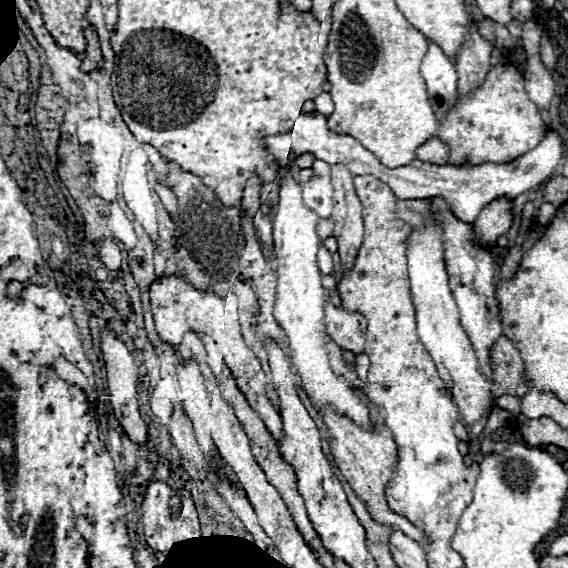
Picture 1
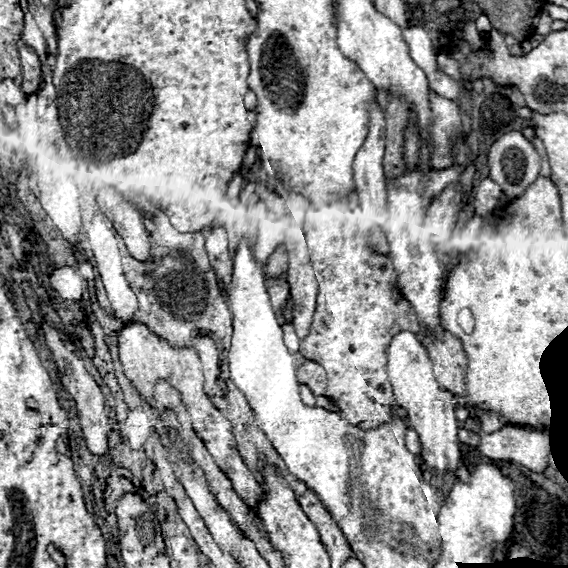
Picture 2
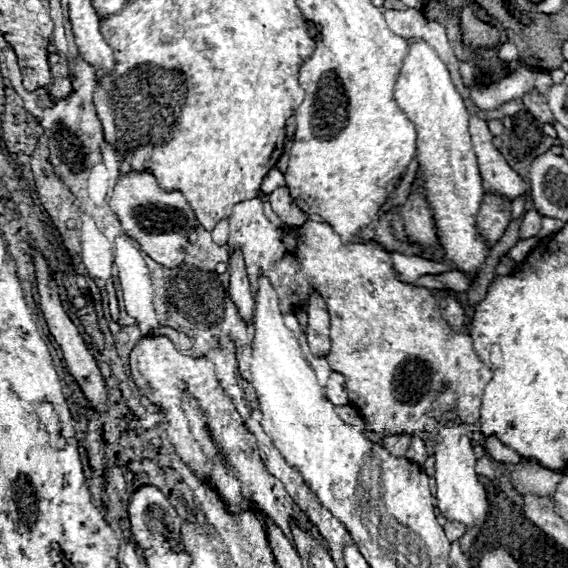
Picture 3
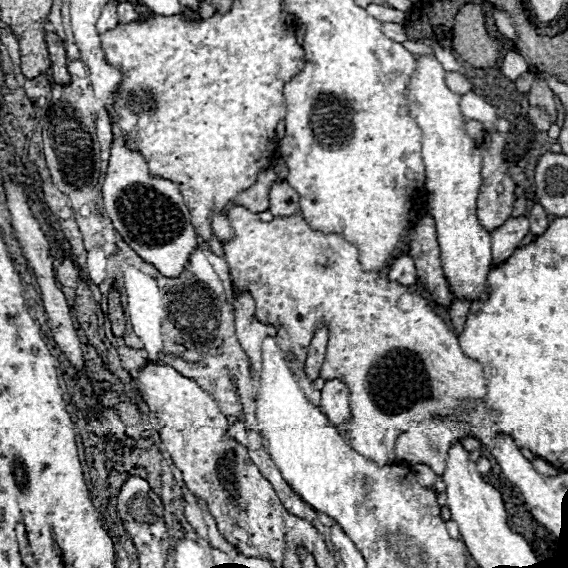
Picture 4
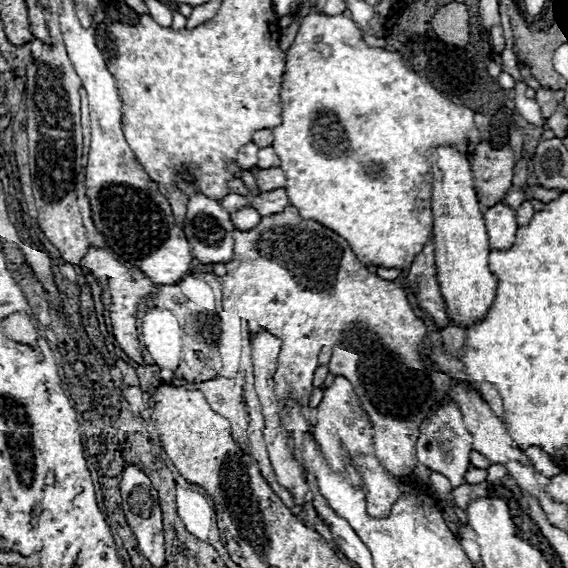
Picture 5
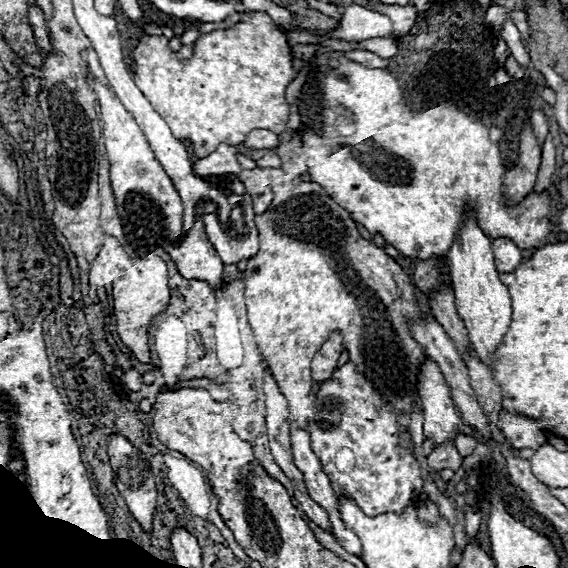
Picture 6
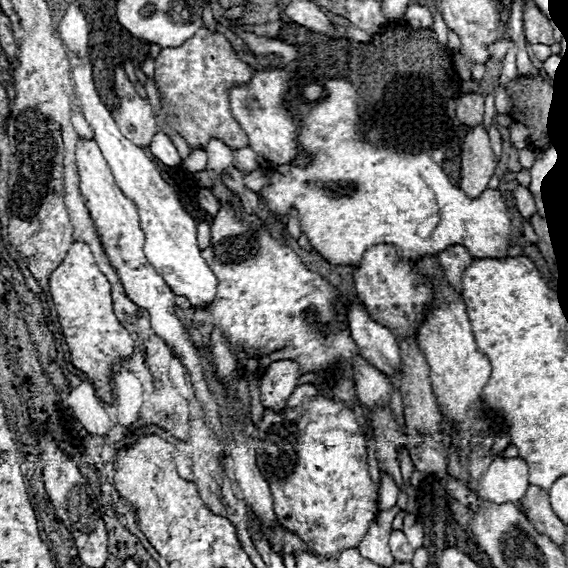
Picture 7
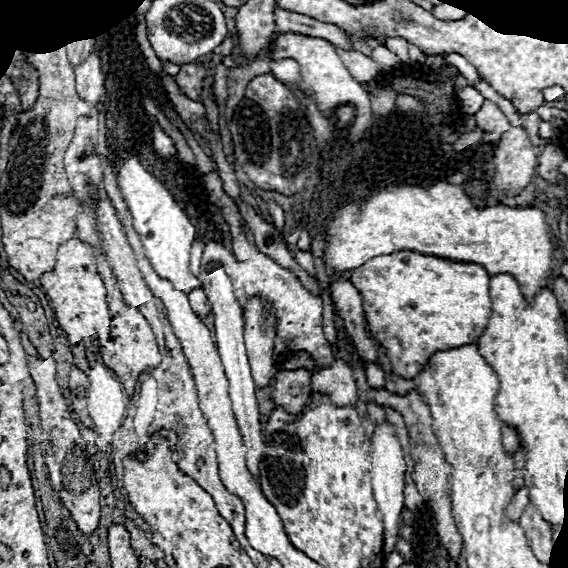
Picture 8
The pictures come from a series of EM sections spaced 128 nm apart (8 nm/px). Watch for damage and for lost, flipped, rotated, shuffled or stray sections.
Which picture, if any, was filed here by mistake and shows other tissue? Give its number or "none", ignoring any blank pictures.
none

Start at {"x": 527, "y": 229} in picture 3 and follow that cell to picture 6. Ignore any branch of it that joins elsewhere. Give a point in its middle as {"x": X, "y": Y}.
{"x": 507, "y": 255}

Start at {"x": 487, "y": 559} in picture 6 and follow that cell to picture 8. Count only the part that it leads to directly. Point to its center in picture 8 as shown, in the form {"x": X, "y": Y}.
{"x": 265, "y": 530}

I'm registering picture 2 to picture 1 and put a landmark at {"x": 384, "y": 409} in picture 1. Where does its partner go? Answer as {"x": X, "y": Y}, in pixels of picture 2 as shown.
{"x": 350, "y": 444}

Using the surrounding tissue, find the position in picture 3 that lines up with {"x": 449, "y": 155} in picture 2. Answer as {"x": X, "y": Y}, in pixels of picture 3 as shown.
{"x": 487, "y": 182}

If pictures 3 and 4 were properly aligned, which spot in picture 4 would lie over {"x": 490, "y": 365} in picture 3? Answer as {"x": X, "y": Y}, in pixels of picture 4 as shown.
{"x": 481, "y": 364}

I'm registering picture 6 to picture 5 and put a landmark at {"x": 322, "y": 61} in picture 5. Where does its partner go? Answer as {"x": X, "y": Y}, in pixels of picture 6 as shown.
{"x": 337, "y": 80}

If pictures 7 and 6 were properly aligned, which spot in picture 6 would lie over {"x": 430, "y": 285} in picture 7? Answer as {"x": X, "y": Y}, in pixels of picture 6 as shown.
{"x": 472, "y": 276}

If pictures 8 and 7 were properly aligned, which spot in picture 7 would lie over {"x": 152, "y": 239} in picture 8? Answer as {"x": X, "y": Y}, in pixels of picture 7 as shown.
{"x": 155, "y": 233}

